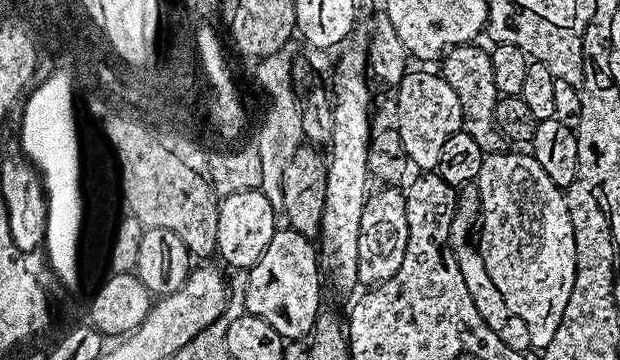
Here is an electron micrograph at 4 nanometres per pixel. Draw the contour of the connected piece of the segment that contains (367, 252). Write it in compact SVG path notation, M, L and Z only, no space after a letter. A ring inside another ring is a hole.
M377 187L365 199L363 223L359 223L358 282L365 287L382 285L399 271L403 251L407 251L407 203L397 187ZM381 188L381 189L377 189Z

